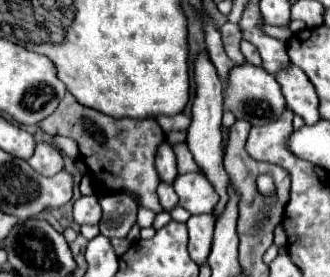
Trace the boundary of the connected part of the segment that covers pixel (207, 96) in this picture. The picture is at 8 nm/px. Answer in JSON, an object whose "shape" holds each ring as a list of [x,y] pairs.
{"shape":[[[200,53],[194,59],[194,85],[196,87],[194,87],[194,103],[192,103],[192,123],[188,127],[186,143],[188,143],[188,147],[194,155],[194,161],[200,165],[206,179],[210,179],[216,193],[220,195],[220,203],[214,209],[214,215],[218,215],[228,201],[226,187],[228,187],[228,181],[230,181],[230,177],[226,177],[226,171],[224,171],[224,165],[222,165],[222,133],[220,133],[222,113],[224,113],[224,107],[222,107],[224,83],[222,83],[220,75],[216,73],[216,67],[212,65],[212,61],[206,53]]]}

